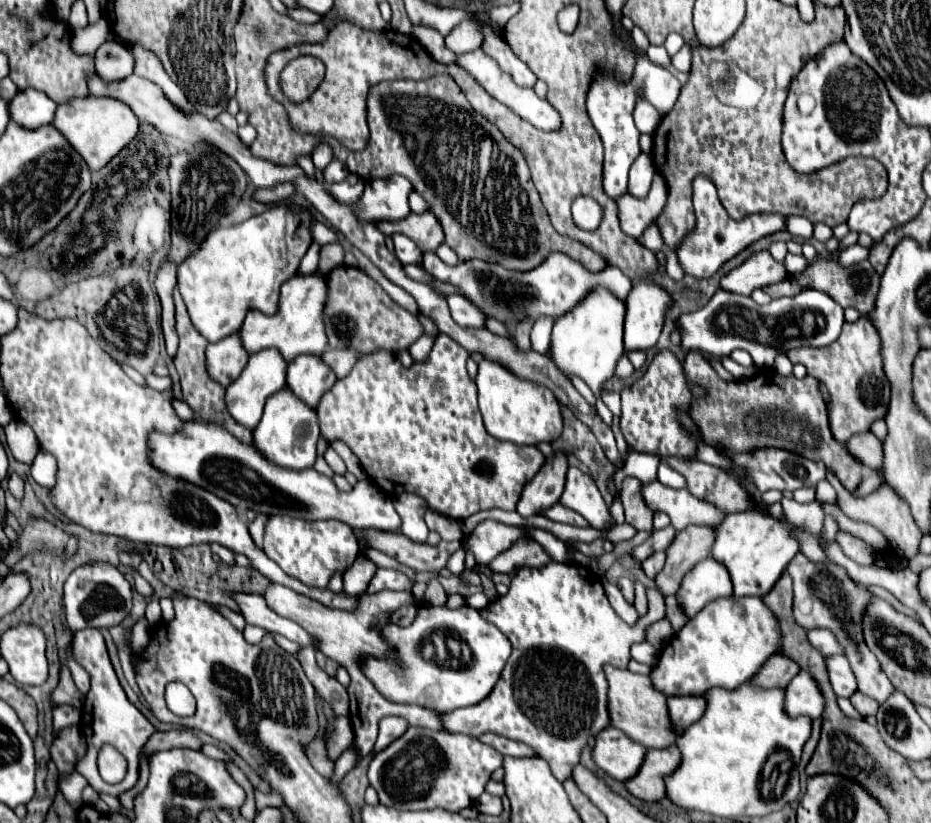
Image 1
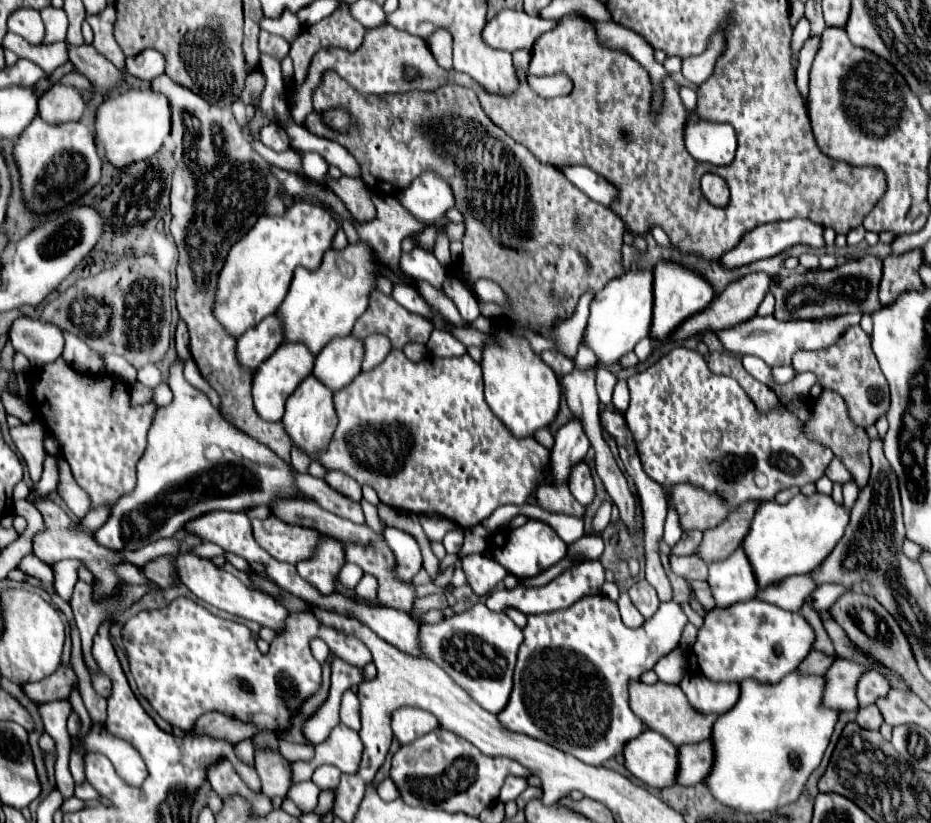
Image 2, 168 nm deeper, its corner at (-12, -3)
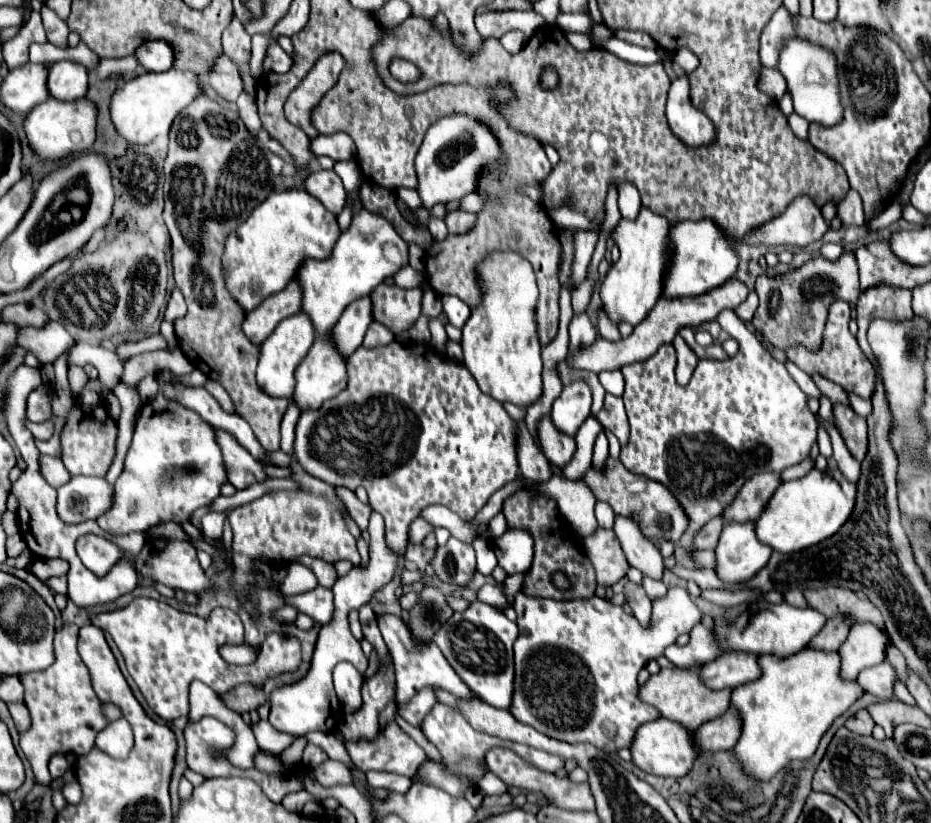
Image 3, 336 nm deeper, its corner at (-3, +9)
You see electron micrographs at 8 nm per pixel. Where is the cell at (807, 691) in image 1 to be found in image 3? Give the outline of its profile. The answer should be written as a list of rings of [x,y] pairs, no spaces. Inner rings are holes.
[[[854,624],[848,640],[838,650],[842,656],[842,676],[854,680],[860,670],[880,664],[888,644],[892,644],[892,638],[882,628],[876,628],[876,624]]]

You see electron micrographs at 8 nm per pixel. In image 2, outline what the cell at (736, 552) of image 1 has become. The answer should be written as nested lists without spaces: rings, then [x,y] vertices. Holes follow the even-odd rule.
[[[797,494],[785,506],[777,502],[761,502],[753,516],[749,534],[741,542],[741,548],[745,550],[753,568],[759,590],[779,584],[789,576],[807,574],[817,568],[843,536],[847,522],[849,510],[845,506],[835,504],[831,496],[823,494]]]

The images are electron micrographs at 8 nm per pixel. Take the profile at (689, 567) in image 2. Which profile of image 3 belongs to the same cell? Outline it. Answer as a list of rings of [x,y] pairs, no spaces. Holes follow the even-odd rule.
[[[698,550],[698,552],[696,552],[696,556],[694,556],[694,560],[696,560],[696,562],[700,562],[700,564],[704,564],[704,568],[710,568],[710,570],[714,570],[714,568],[716,568],[716,556],[714,556],[714,552]]]

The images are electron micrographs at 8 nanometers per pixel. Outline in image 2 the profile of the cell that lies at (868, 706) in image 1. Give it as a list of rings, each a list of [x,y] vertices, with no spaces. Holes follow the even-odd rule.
[[[871,704],[871,706],[859,708],[859,712],[857,712],[857,724],[859,724],[861,728],[879,730],[879,726],[883,724],[883,720],[881,720],[881,712],[877,712],[877,706]]]

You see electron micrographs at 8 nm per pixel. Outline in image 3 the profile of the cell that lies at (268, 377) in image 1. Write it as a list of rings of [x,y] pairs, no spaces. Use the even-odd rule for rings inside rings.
[[[304,312],[290,316],[288,320],[282,320],[276,326],[276,332],[272,332],[272,336],[268,336],[268,340],[264,340],[262,344],[262,354],[260,354],[260,362],[258,362],[258,384],[260,388],[272,396],[272,398],[292,398],[294,386],[296,386],[296,378],[294,378],[294,370],[296,364],[300,364],[300,360],[308,354],[308,348],[314,342],[314,328],[312,322],[308,320],[308,316],[304,316]]]

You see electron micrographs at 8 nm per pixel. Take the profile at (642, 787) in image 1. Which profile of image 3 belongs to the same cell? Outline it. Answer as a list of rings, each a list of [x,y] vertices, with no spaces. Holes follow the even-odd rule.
[[[728,708],[722,716],[702,724],[694,732],[696,746],[702,748],[702,752],[718,752],[718,750],[730,750],[736,746],[736,740],[740,738],[742,720],[736,708]]]

